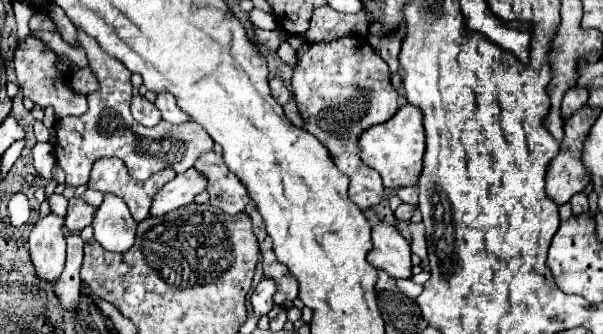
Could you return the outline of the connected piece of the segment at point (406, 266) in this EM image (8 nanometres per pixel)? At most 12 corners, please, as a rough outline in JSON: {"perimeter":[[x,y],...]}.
{"perimeter":[[386,221],[374,225],[368,261],[394,279],[410,277],[410,245]]}

